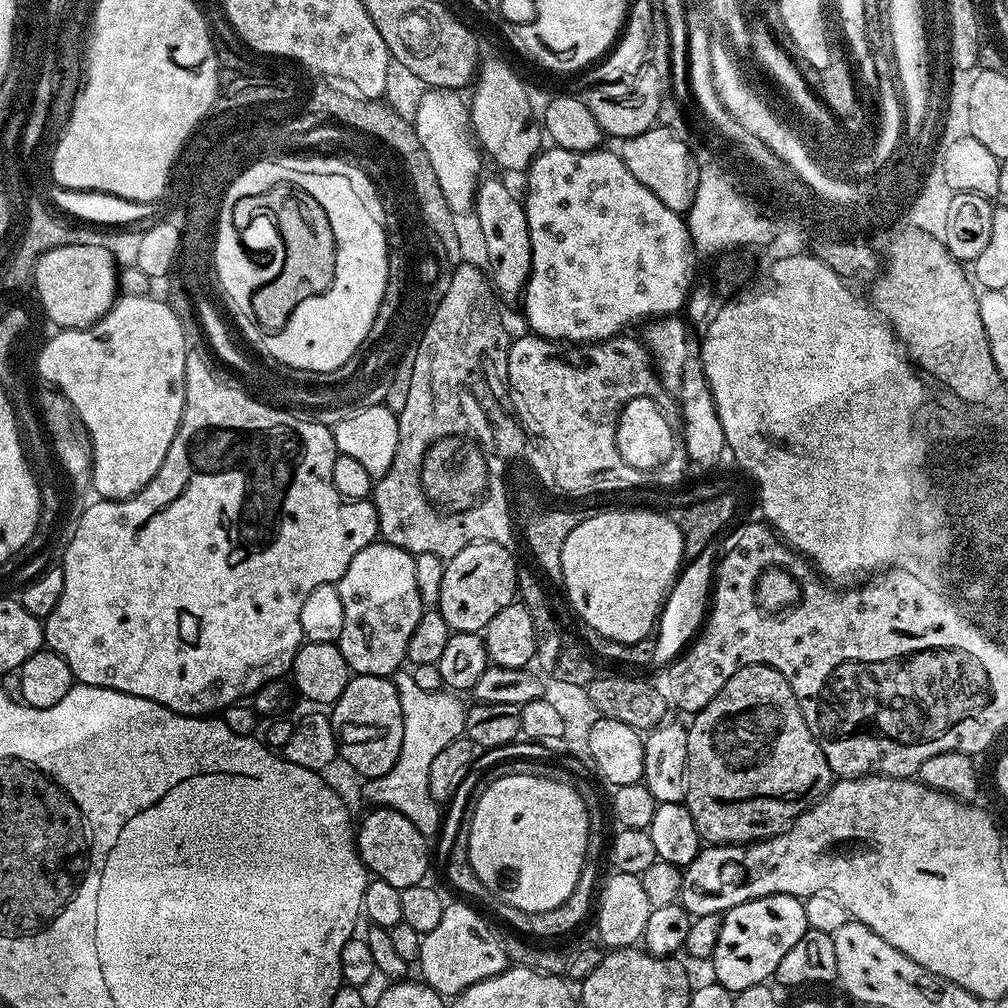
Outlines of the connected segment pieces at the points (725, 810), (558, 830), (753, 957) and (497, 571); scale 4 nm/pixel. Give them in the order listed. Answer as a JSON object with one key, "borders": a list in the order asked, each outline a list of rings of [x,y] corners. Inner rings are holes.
{"borders":[[[[745,664],[714,694],[714,698],[700,712],[691,717],[692,724],[687,725],[688,730],[688,771],[686,773],[686,787],[684,789],[683,803],[690,810],[690,818],[694,818],[694,826],[698,830],[701,841],[705,845],[713,844],[754,844],[769,840],[772,836],[777,836],[783,832],[792,821],[798,819],[808,808],[813,808],[821,798],[823,798],[828,789],[834,783],[834,773],[830,762],[826,762],[826,754],[822,754],[822,746],[810,734],[810,726],[806,726],[806,718],[800,709],[798,698],[786,682],[786,678],[778,670],[774,670],[765,664]]],[[[518,774],[517,776],[498,778],[498,782],[490,785],[482,794],[482,798],[478,798],[476,808],[472,811],[471,821],[468,824],[468,857],[470,858],[470,866],[474,866],[474,874],[476,875],[479,887],[481,889],[489,888],[502,903],[509,904],[509,909],[525,914],[554,910],[554,906],[562,906],[562,902],[566,902],[566,898],[570,898],[570,894],[574,894],[574,886],[578,882],[578,874],[584,865],[584,855],[587,849],[588,811],[582,802],[582,798],[572,789],[571,784],[565,784],[563,779],[560,778],[551,780],[547,774],[539,776]]],[[[786,894],[742,902],[723,913],[723,917],[722,934],[718,934],[718,946],[714,946],[710,967],[716,975],[713,976],[715,983],[733,994],[775,977],[778,962],[782,962],[786,950],[809,929],[804,900]]],[[[478,542],[466,546],[466,550],[458,550],[458,554],[454,554],[451,560],[445,563],[438,609],[452,632],[483,633],[490,618],[494,618],[494,614],[498,614],[498,610],[502,610],[502,606],[510,606],[517,599],[518,563],[516,564],[515,558],[512,557],[512,550],[511,547],[494,542]]]]}

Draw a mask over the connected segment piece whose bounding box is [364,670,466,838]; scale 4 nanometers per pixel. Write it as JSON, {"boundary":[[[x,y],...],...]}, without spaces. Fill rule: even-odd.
{"boundary":[[[401,670],[395,677],[398,698],[402,702],[402,750],[398,762],[385,776],[378,776],[367,781],[364,796],[369,805],[398,810],[420,831],[425,838],[440,828],[441,805],[430,794],[430,762],[434,762],[445,746],[464,736],[465,705],[460,705],[459,695],[448,690],[431,692],[423,688],[408,670]]]}

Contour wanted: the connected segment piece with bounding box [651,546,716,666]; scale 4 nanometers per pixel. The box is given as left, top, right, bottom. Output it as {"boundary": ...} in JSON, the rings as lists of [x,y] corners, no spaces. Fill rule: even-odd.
{"boundary":[[[708,547],[695,560],[689,561],[672,585],[672,589],[664,601],[660,618],[657,621],[654,636],[655,648],[652,651],[651,663],[666,666],[680,655],[691,643],[703,625],[708,608],[708,599],[712,588],[716,552],[713,547]]]}

